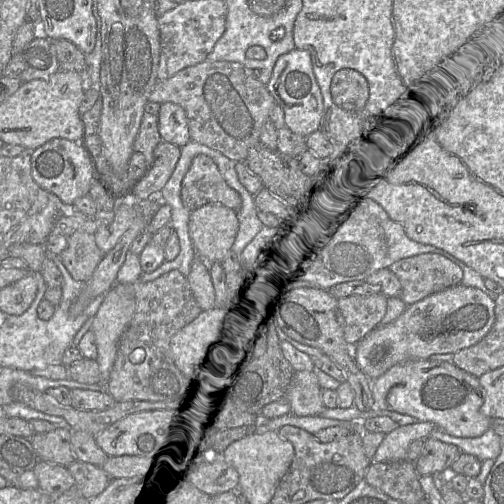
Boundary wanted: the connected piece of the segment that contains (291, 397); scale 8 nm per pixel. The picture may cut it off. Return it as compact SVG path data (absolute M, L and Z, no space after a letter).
M313 371L295 372L286 399L295 416L316 416L326 407L322 400L322 387Z

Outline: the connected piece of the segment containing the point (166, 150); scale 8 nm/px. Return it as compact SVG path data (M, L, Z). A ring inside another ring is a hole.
M161 141L154 150L153 163L148 173L134 189L134 198L157 197L172 176L181 156L181 147Z

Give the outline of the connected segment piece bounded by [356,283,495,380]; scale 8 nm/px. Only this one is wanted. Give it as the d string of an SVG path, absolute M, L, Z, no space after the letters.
M459 283L408 305L393 322L379 324L356 343L356 363L375 380L396 364L429 359L434 354L455 354L470 347L488 334L494 321L495 300L478 288Z

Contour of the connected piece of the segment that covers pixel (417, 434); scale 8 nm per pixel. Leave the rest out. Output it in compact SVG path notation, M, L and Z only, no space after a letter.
M417 422L415 424L399 426L385 435L371 462L406 460L409 445L414 440L429 437L430 433L435 429L439 428L432 422Z

